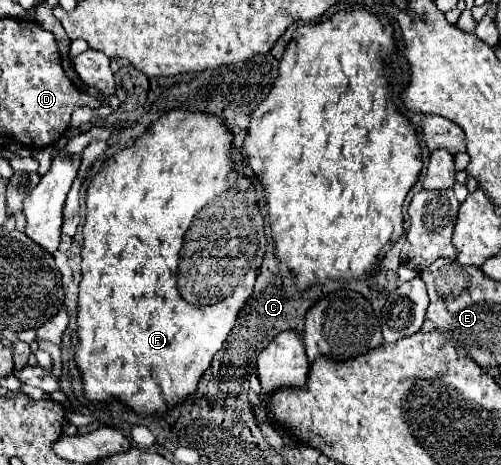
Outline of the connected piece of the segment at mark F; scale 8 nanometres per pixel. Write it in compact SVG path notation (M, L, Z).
M189 109L181 111L167 111L163 113L151 129L139 137L131 147L123 149L121 153L113 155L109 161L103 163L101 171L95 175L87 189L87 217L83 225L83 251L81 251L81 283L79 283L79 303L77 303L77 347L75 347L75 363L79 375L83 379L83 397L87 401L109 403L121 401L131 411L143 417L163 415L175 405L183 403L189 395L195 393L199 379L209 369L213 355L223 347L229 331L237 321L237 313L245 305L245 301L253 293L255 283L255 269L263 263L263 253L267 247L265 231L263 231L263 217L259 209L257 193L249 179L241 179L231 163L229 149L231 149L233 133L221 123L219 117L193 113Z

